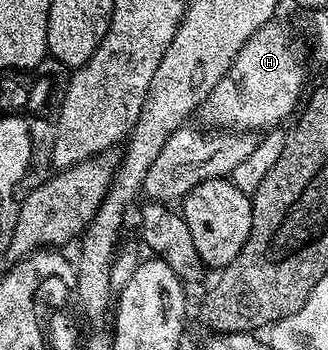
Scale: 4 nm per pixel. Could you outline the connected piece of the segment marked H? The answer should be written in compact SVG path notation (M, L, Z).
M268 21L244 43L221 83L202 101L201 113L207 116L208 126L223 131L270 131L296 112L304 96L303 53L277 22Z

